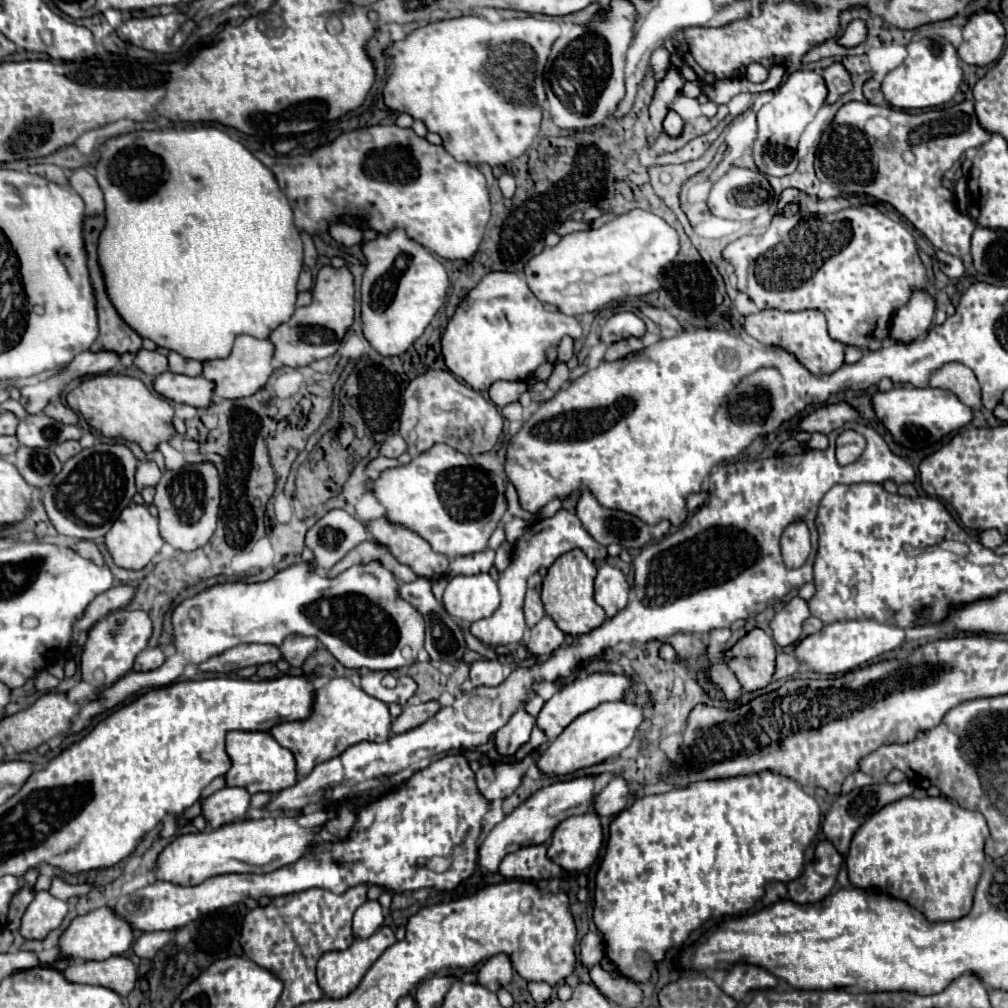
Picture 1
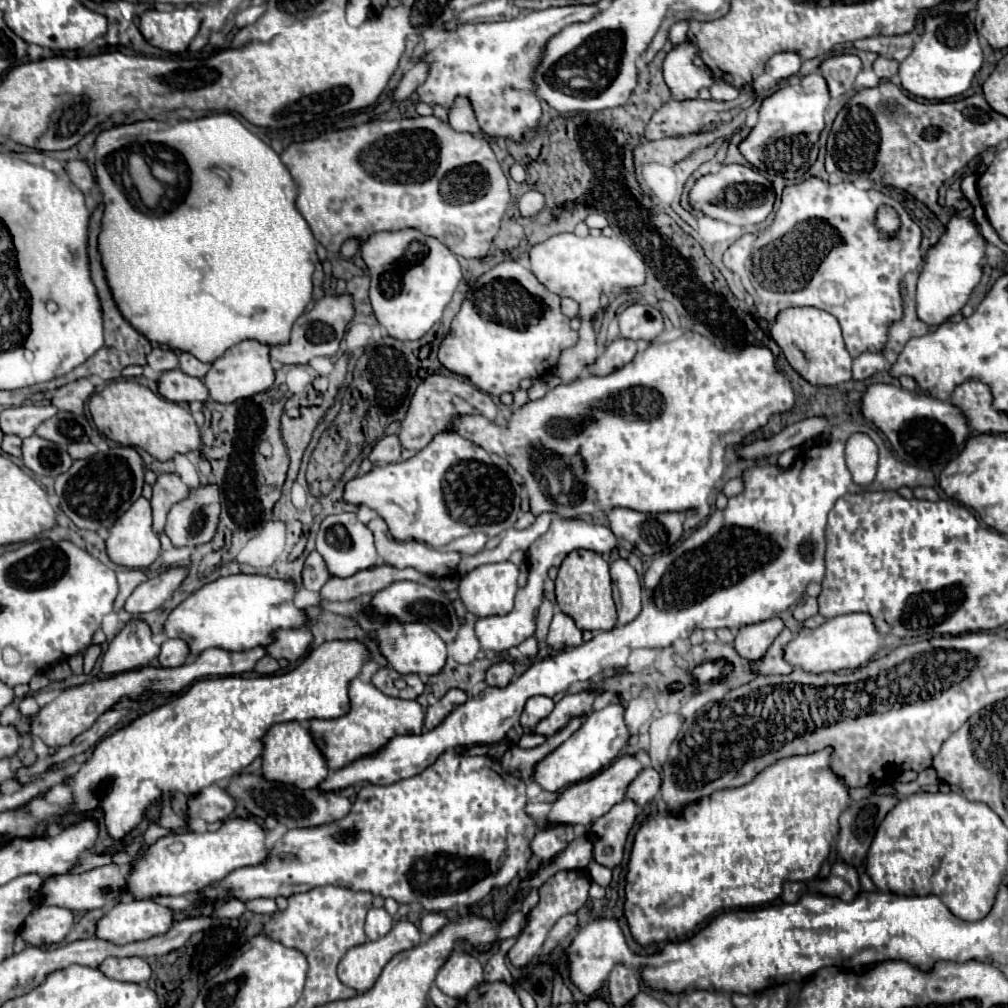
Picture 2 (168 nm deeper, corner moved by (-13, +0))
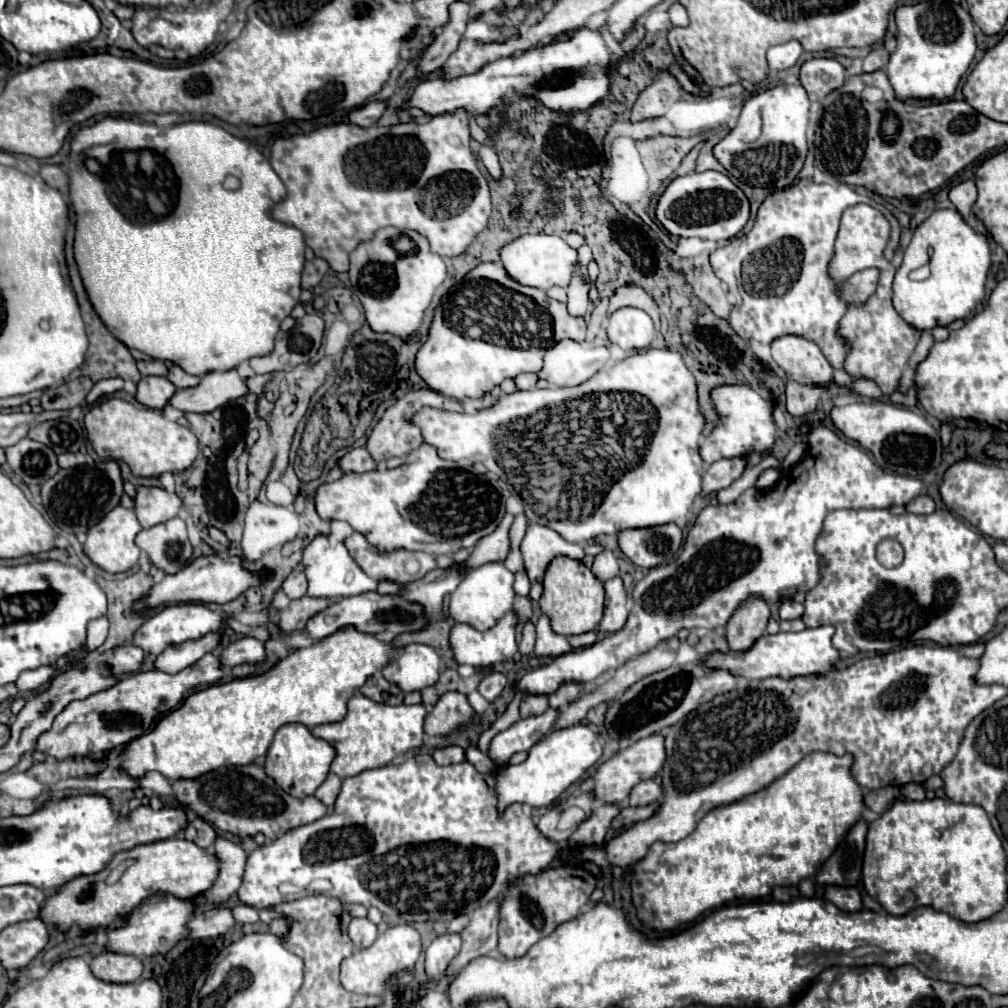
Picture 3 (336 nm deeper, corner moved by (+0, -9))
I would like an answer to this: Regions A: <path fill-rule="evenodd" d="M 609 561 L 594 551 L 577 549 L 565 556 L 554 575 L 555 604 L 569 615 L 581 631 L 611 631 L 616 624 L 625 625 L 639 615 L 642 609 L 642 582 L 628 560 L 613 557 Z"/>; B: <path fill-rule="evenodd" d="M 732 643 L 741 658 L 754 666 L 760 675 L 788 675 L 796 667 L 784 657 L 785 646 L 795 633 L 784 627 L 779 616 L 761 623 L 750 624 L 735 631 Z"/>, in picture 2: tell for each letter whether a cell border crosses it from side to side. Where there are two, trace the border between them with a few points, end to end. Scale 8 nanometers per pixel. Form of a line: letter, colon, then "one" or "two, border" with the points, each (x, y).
A: two, border (609, 561), (611, 596), (618, 623)
B: two, border (784, 627), (761, 658), (752, 664)

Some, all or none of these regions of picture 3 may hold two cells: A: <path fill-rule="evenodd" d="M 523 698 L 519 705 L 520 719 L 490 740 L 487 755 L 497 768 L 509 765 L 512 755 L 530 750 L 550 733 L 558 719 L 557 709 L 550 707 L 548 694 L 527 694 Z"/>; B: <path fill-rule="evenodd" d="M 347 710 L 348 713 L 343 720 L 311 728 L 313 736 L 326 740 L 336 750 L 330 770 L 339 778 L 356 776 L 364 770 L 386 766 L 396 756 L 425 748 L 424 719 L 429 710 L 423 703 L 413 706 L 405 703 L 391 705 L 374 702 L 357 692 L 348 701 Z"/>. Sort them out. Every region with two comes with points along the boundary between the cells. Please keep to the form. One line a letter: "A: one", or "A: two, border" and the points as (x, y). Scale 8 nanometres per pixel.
A: two, border (550, 707), (539, 714), (520, 717)
B: one

